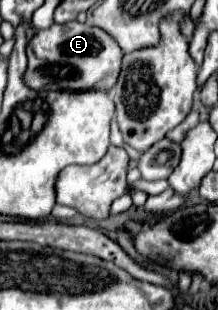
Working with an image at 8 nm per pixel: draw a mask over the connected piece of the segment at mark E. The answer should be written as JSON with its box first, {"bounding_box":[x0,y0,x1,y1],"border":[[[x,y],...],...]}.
{"bounding_box":[26,22,122,92],"border":[[[86,22],[52,24],[48,30],[34,34],[28,42],[26,84],[34,90],[106,90],[110,92],[122,72],[122,48],[102,28]]]}

